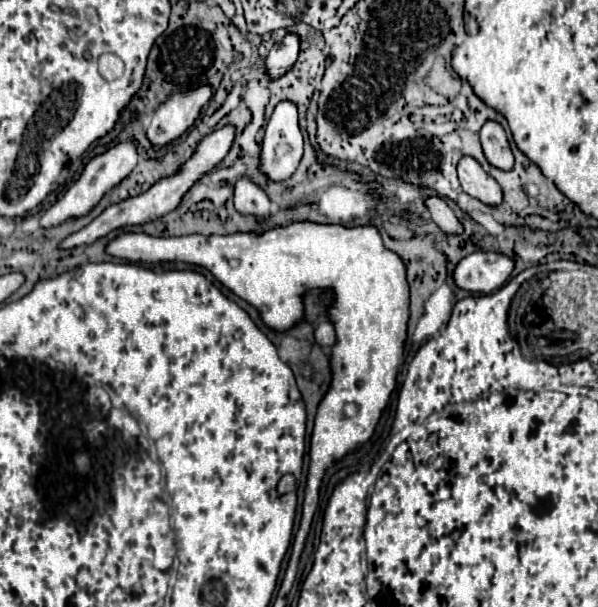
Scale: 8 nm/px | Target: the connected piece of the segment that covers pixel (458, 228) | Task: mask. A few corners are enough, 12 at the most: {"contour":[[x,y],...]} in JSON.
{"contour":[[427,196],[431,220],[447,234],[461,234],[463,226],[441,196]]}

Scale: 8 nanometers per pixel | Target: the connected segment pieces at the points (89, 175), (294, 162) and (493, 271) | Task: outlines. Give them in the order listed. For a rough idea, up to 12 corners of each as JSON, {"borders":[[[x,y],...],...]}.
{"borders":[[[137,140],[93,156],[43,216],[85,216],[137,166]],[[279,102],[261,148],[271,180],[303,156],[295,102]],[[477,250],[457,264],[455,284],[489,294],[509,280],[513,258]]]}

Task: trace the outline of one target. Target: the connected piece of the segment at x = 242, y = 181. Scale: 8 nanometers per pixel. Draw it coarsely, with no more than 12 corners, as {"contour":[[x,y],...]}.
{"contour":[[243,176],[235,184],[241,214],[267,216],[271,200],[259,184]]}

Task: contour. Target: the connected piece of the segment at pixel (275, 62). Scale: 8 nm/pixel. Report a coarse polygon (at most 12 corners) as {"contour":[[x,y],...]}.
{"contour":[[287,32],[265,58],[271,78],[283,76],[299,54],[297,34]]}

